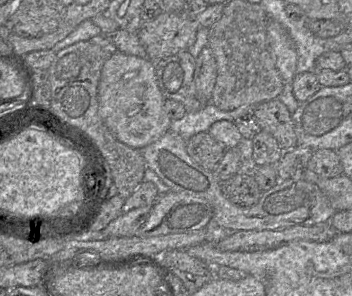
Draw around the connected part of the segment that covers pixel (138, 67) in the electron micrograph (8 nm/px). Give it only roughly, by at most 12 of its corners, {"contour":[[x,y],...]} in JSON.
{"contour":[[113,52],[101,69],[98,113],[141,149],[163,136],[154,62]]}

